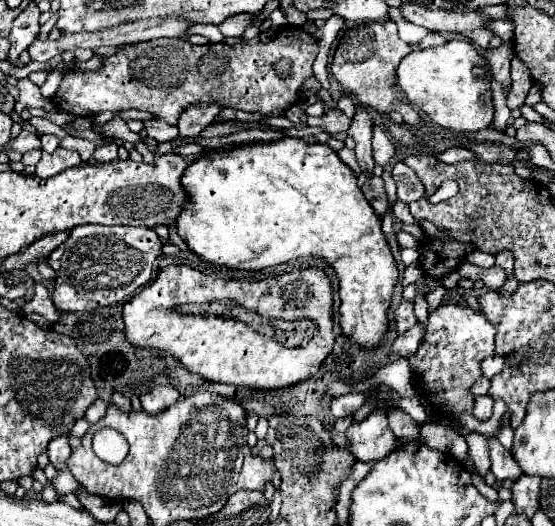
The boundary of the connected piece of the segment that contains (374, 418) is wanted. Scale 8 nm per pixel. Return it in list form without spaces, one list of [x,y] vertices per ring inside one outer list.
[[[380,410],[372,412],[360,424],[352,424],[346,432],[346,438],[348,444],[352,444],[350,452],[356,456],[356,460],[368,464],[386,458],[396,446],[396,436],[388,426],[386,414]]]

